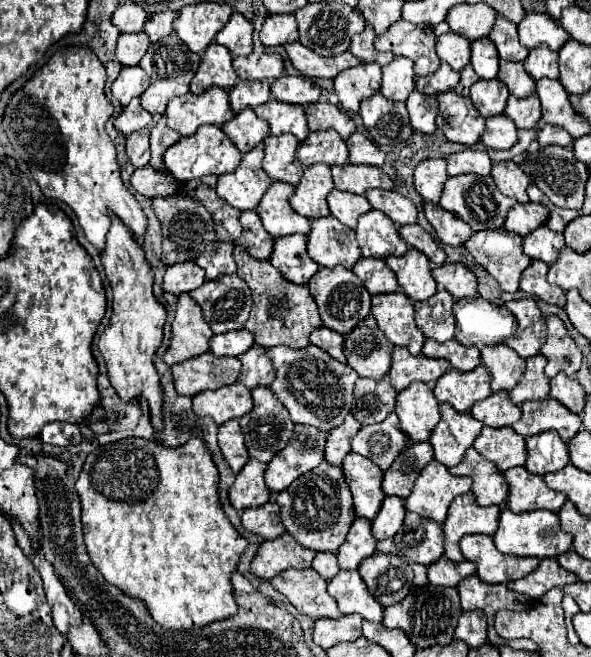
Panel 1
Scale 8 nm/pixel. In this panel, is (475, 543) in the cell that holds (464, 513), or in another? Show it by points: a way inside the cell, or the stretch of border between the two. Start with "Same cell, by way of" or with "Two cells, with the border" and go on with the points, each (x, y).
Two cells, with the border (465, 559), (459, 545), (460, 540), (464, 536), (470, 534), (483, 534), (493, 537)

